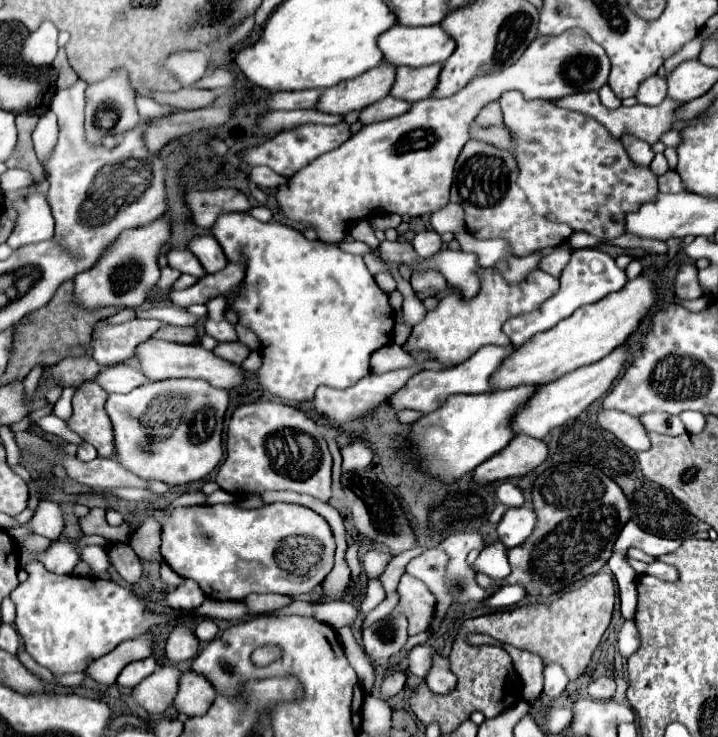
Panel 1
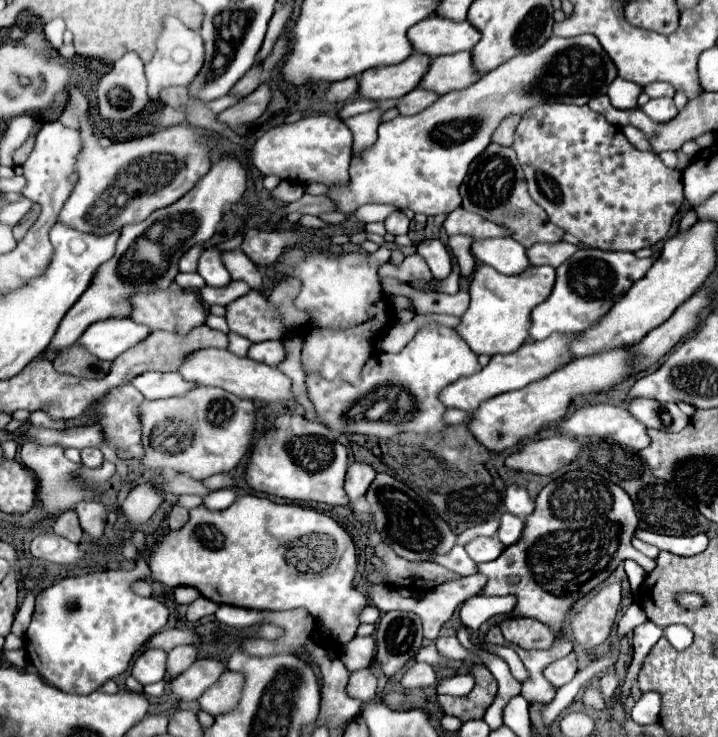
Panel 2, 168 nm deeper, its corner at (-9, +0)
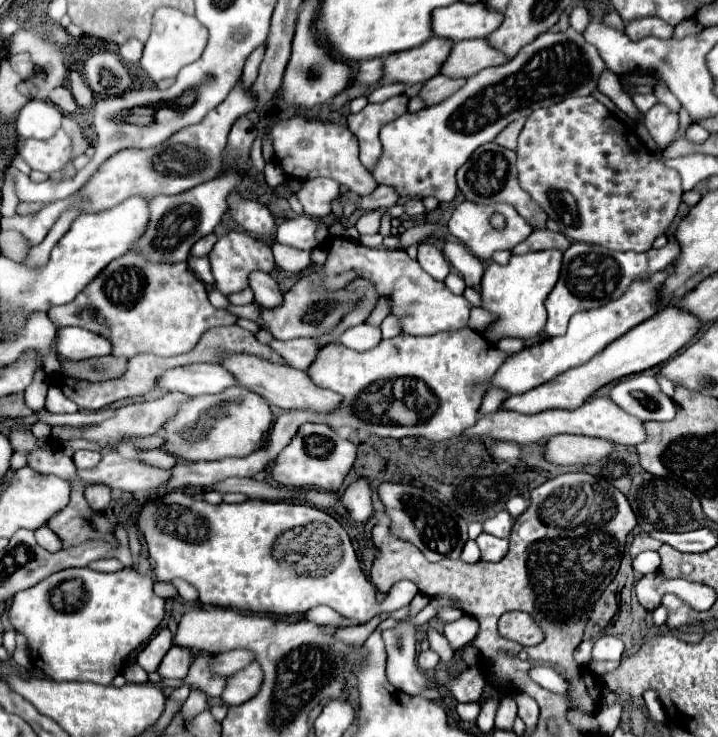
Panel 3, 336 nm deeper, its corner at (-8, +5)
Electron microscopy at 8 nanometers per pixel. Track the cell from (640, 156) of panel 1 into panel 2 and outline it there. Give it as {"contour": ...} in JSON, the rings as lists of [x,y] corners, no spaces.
{"contour":[[[626,126],[626,128],[622,128],[622,132],[624,132],[624,136],[626,136],[636,148],[640,148],[640,150],[650,150],[650,148],[648,148],[648,140],[646,140],[646,136],[644,136],[638,128],[634,128],[634,126]]]}

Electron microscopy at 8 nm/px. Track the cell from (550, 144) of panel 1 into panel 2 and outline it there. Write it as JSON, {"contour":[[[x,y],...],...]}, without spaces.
{"contour":[[[542,104],[542,108],[528,110],[516,128],[512,148],[518,154],[532,200],[548,214],[552,224],[576,236],[586,246],[596,242],[596,248],[600,250],[622,252],[648,248],[664,240],[684,202],[682,174],[666,168],[658,154],[634,148],[618,126],[610,124],[602,114],[590,110],[588,106]]]}

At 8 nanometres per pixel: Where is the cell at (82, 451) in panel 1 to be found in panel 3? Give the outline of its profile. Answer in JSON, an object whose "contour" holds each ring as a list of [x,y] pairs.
{"contour":[[[75,451],[73,461],[79,469],[91,469],[101,461],[101,453],[99,451]]]}

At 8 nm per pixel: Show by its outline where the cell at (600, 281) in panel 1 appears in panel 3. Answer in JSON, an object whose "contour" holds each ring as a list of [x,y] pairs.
{"contour":[[[669,241],[663,249],[649,249],[645,253],[633,253],[633,251],[621,253],[621,251],[607,251],[591,243],[573,243],[563,253],[563,267],[559,281],[545,299],[545,309],[547,309],[545,333],[549,337],[563,335],[569,319],[575,313],[597,309],[613,299],[619,299],[635,279],[647,279],[657,271],[665,271],[677,255],[679,255],[677,241]]]}

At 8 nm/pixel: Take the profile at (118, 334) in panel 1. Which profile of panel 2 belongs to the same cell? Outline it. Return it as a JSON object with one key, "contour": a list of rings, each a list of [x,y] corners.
{"contour":[[[108,318],[88,326],[76,342],[100,360],[116,360],[122,352],[136,346],[148,334],[148,328],[128,318]]]}

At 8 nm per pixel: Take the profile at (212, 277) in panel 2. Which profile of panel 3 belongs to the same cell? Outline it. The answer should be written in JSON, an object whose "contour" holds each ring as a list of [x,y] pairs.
{"contour":[[[229,231],[227,235],[223,235],[215,247],[209,253],[209,261],[211,261],[211,273],[215,277],[215,287],[223,293],[235,293],[247,287],[247,275],[255,269],[271,273],[275,269],[275,261],[273,261],[273,253],[271,253],[271,245],[253,239],[245,233],[237,233],[237,231]]]}

